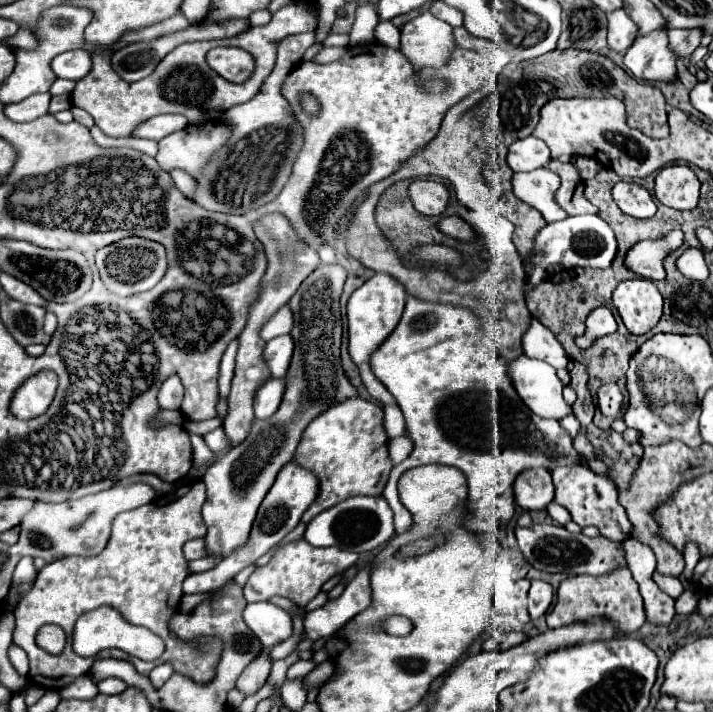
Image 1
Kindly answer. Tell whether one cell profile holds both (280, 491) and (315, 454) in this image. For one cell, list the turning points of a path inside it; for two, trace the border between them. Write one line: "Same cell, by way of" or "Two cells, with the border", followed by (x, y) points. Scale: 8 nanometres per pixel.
Two cells, with the border (294, 459), (301, 466), (312, 470), (319, 481), (318, 496), (303, 514), (301, 521)

